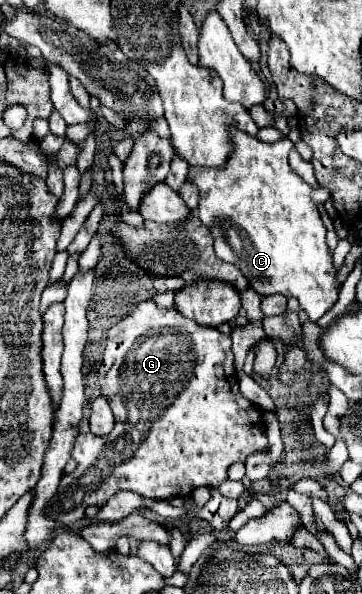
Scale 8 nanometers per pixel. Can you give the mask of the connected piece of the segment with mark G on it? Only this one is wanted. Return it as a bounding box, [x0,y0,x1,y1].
[44,300,268,524]

